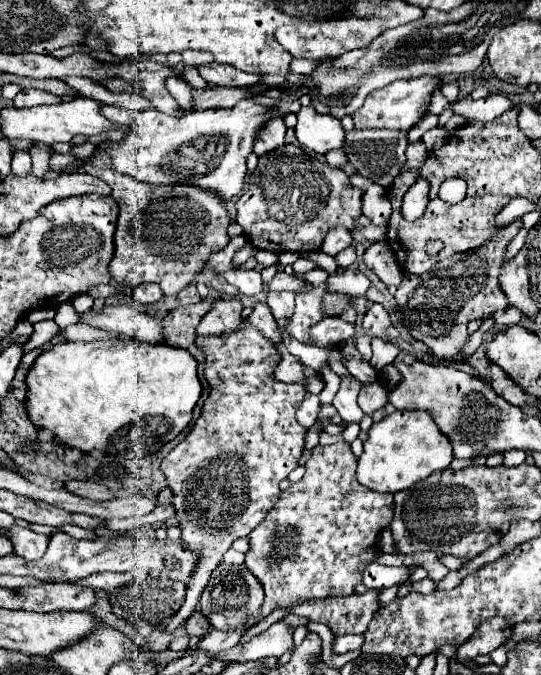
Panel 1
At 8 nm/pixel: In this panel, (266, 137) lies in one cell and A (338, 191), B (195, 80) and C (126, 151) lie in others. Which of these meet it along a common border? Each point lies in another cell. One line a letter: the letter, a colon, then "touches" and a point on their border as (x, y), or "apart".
A: touches (272, 150)
B: apart
C: touches (262, 126)

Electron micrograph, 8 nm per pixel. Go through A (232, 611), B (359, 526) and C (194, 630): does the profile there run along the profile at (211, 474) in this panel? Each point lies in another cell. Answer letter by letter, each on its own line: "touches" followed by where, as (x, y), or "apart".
A: touches (207, 582)
B: touches (266, 514)
C: touches (189, 615)

